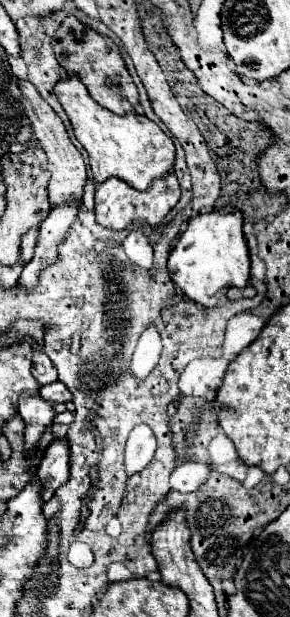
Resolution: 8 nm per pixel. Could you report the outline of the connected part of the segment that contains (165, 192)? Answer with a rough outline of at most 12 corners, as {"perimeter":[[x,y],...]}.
{"perimeter":[[174,173],[138,191],[118,177],[96,185],[96,221],[116,231],[156,227],[180,199]]}

